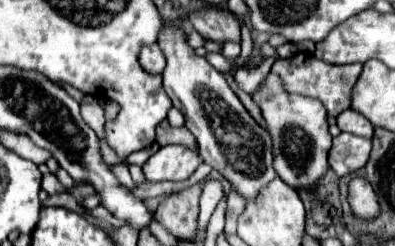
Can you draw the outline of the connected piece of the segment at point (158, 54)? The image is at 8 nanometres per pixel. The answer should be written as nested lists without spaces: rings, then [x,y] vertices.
[[[154,43],[154,45],[148,45],[140,51],[140,65],[146,73],[150,75],[156,75],[156,73],[162,73],[164,71],[164,53],[160,51],[160,47]]]

